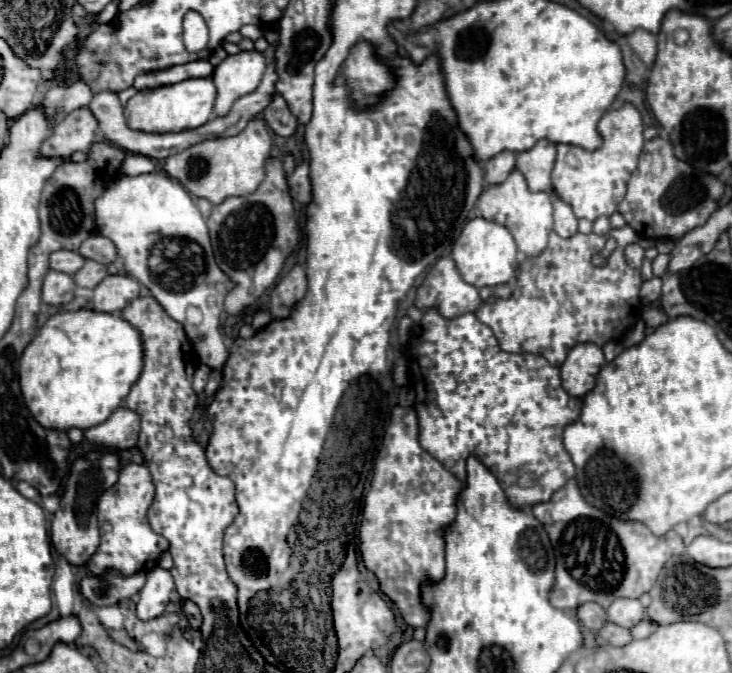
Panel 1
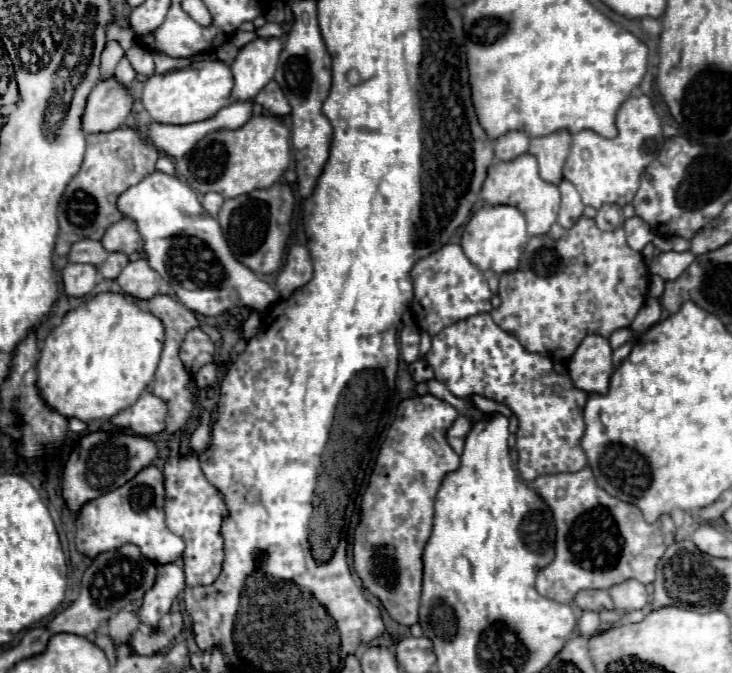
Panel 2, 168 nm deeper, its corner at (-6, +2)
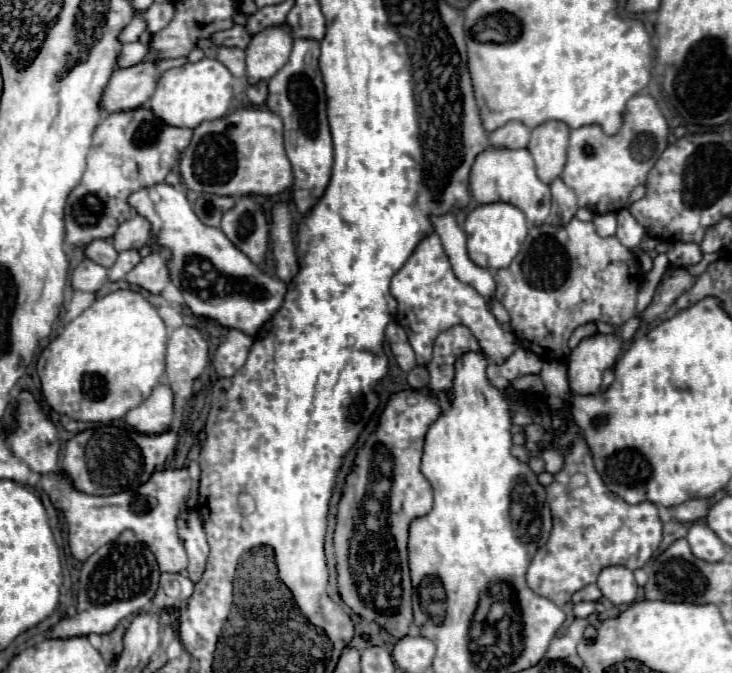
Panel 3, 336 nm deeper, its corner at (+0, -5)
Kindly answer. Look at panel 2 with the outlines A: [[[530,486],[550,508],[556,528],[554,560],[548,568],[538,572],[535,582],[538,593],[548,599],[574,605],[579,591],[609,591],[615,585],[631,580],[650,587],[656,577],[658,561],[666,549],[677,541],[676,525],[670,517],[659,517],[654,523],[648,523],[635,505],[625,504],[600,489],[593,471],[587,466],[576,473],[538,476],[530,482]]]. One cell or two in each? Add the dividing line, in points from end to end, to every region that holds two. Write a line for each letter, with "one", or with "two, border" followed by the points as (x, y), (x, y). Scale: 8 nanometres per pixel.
A: one

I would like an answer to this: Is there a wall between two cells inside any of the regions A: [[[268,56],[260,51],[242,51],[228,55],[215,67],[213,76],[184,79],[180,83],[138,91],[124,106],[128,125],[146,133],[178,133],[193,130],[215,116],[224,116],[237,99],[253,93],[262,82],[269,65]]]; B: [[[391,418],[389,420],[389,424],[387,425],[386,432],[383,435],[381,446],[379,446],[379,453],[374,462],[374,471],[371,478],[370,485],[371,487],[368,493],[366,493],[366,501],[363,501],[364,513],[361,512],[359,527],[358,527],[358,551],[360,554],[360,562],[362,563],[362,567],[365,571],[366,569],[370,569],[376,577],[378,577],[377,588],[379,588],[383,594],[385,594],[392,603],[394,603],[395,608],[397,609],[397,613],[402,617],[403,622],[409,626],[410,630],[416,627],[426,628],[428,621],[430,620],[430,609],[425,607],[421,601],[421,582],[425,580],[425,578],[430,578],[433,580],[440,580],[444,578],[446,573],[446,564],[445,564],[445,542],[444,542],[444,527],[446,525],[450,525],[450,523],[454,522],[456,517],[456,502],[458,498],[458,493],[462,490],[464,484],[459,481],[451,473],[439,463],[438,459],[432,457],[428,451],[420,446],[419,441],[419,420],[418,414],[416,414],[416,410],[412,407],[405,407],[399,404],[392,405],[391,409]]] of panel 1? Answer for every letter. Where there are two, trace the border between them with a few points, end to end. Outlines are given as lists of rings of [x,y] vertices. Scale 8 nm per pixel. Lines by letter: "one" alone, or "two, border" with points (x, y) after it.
A: two, border (213, 76), (212, 80), (216, 91), (213, 106), (215, 115)
B: one

